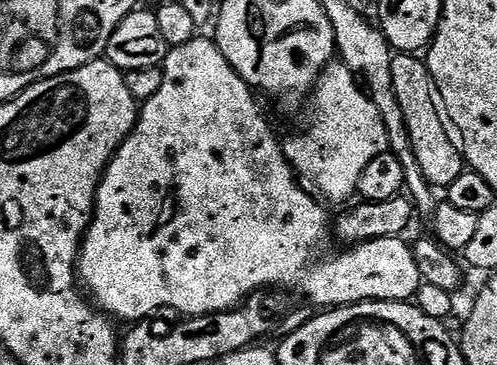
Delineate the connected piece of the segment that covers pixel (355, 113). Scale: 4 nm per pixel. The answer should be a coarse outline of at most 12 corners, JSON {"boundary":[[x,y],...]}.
{"boundary":[[342,62],[323,69],[287,163],[350,201],[388,151],[385,122]]}

